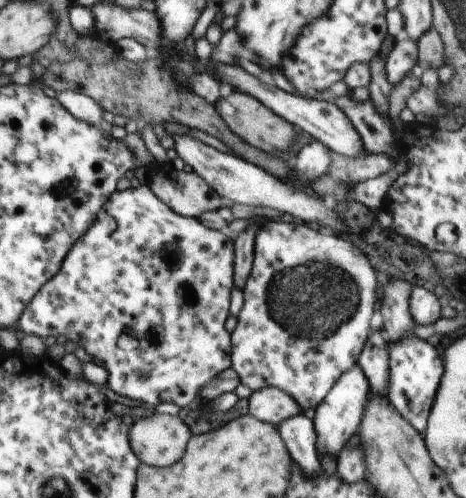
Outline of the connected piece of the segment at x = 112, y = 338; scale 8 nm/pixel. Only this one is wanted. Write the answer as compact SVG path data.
M148 185L138 188L129 188L123 191L115 190L108 200L104 201L103 208L91 224L91 227L81 236L69 253L62 261L61 269L53 276L39 291L35 297L26 305L21 317L19 327L29 335L46 338L65 337L66 340L77 343L90 355L93 363L106 369L108 378L107 387L115 391L121 397L129 397L135 401L141 401L149 406L157 406L159 403L176 403L181 408L197 407L199 401L199 390L219 375L224 369L232 367L230 356L232 343L230 333L225 329L225 320L229 314L229 303L231 289L234 287L234 241L220 231L209 229L197 218L177 215L164 201L161 201Z

